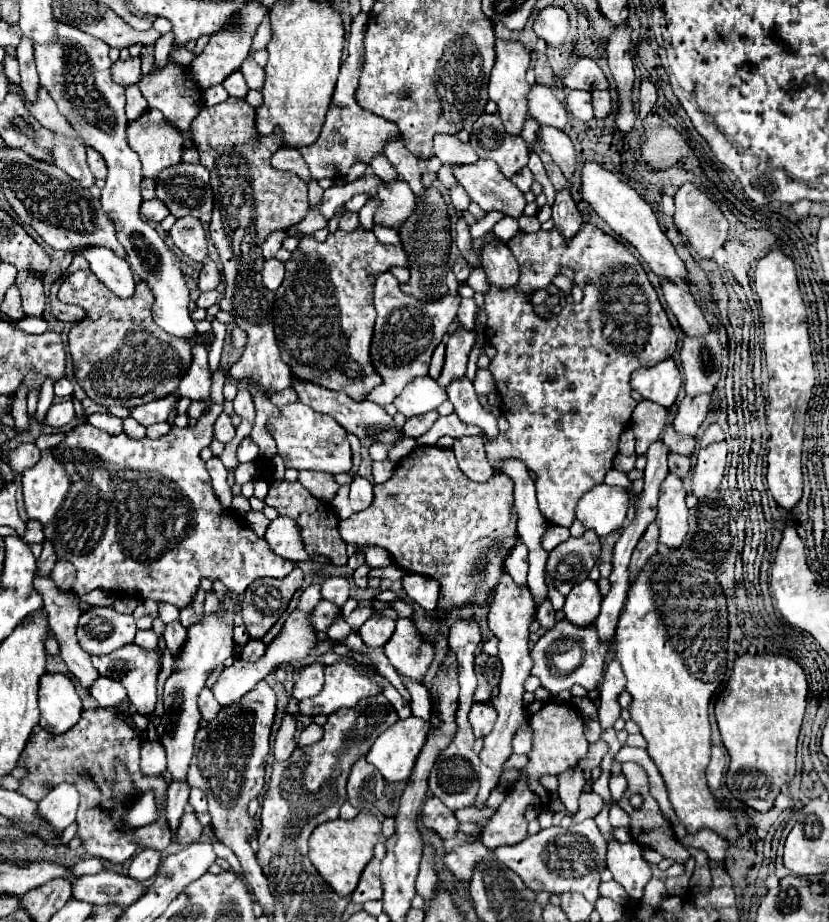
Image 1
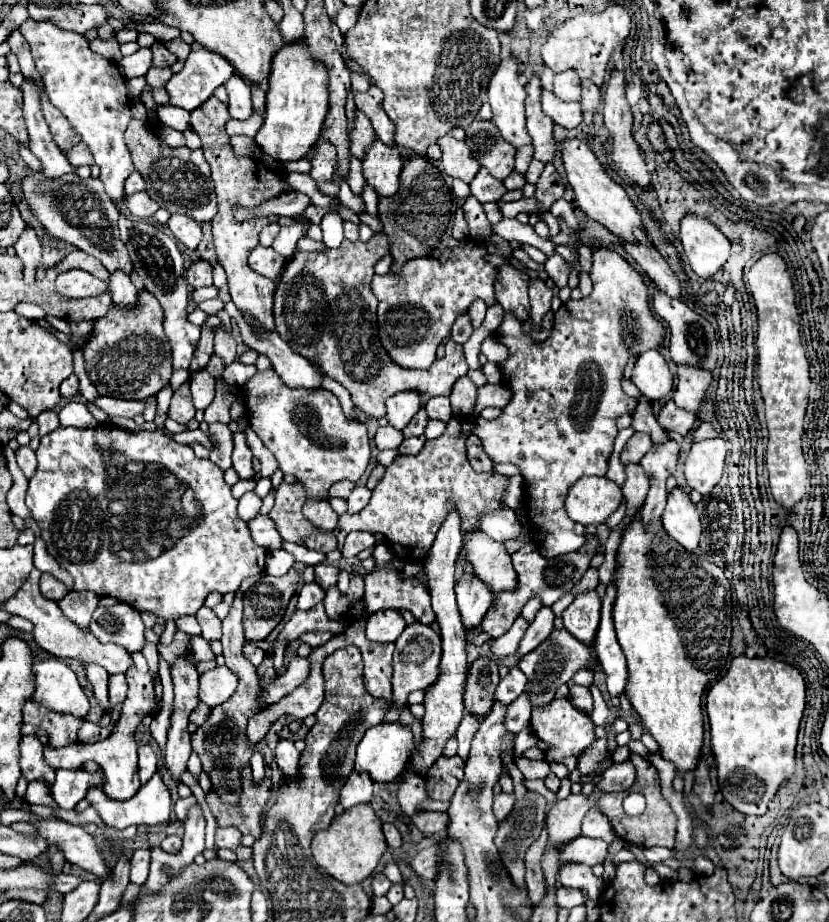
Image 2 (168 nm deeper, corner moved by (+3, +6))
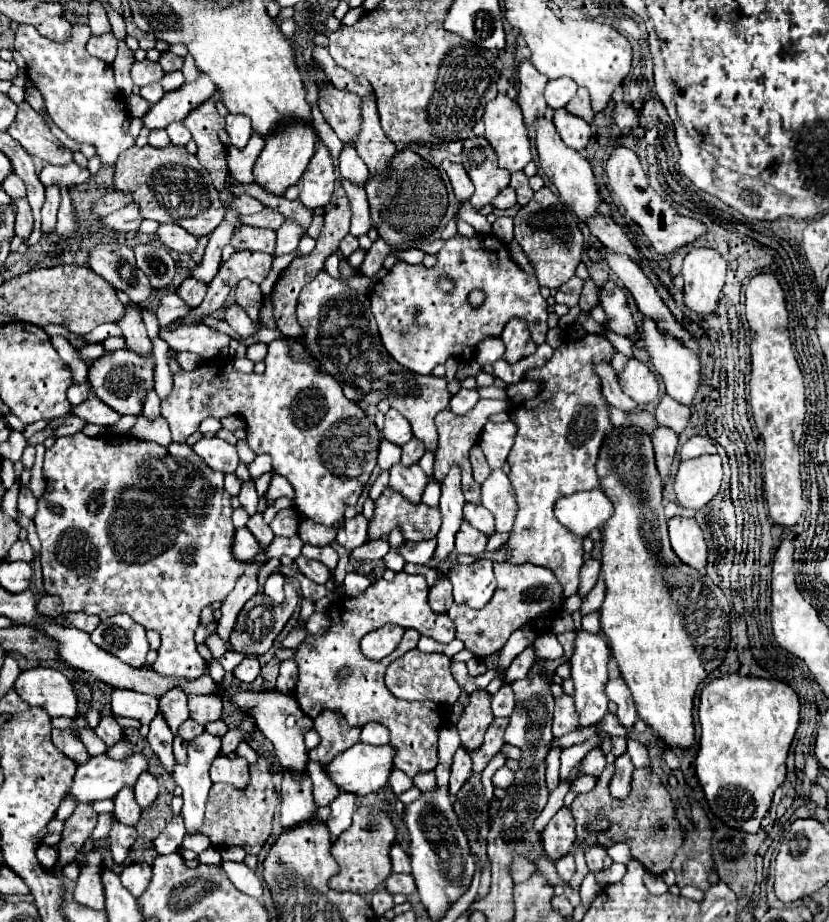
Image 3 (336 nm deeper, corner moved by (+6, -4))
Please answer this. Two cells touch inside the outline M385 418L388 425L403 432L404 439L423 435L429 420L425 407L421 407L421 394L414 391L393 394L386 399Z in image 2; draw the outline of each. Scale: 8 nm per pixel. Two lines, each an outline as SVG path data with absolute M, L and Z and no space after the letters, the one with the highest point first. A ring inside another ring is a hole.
M414 391L393 394L386 399L385 418L388 425L404 430L414 415L421 410L421 394Z
M421 407L421 410L414 415L414 418L410 420L408 425L404 427L404 430L401 430L404 435L404 439L418 437L423 435L425 432L426 424L429 418L427 416L427 412L425 407Z

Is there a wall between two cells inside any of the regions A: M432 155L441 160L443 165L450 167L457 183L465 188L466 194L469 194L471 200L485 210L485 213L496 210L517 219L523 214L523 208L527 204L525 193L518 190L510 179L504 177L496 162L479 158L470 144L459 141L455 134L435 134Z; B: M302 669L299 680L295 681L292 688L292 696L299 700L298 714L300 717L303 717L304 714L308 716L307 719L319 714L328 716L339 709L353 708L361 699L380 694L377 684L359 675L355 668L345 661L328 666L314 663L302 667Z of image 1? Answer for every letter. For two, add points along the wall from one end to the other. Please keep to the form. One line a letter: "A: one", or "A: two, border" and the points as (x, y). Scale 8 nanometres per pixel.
A: two, border (479, 159), (470, 164), (451, 164), (449, 166)
B: two, border (324, 666), (324, 682), (321, 689), (315, 695), (299, 701)

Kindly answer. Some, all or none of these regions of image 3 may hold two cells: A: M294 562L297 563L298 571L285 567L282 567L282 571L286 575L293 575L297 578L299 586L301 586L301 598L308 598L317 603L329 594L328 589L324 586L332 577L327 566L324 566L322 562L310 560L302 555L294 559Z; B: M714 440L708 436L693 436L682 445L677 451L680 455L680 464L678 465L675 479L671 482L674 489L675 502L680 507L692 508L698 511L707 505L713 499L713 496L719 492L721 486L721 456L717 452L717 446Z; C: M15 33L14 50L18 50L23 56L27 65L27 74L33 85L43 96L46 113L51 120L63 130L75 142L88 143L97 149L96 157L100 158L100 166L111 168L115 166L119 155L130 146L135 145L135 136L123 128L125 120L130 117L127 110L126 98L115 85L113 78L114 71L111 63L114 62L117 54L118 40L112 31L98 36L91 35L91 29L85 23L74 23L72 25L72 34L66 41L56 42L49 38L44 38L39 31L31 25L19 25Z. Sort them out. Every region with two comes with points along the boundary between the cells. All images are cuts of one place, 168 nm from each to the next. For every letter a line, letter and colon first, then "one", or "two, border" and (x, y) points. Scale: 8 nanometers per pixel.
A: two, border (297, 571), (316, 584), (323, 585)
B: two, border (715, 453), (702, 453), (681, 461)
C: two, border (91, 35), (85, 44), (86, 51), (110, 65)

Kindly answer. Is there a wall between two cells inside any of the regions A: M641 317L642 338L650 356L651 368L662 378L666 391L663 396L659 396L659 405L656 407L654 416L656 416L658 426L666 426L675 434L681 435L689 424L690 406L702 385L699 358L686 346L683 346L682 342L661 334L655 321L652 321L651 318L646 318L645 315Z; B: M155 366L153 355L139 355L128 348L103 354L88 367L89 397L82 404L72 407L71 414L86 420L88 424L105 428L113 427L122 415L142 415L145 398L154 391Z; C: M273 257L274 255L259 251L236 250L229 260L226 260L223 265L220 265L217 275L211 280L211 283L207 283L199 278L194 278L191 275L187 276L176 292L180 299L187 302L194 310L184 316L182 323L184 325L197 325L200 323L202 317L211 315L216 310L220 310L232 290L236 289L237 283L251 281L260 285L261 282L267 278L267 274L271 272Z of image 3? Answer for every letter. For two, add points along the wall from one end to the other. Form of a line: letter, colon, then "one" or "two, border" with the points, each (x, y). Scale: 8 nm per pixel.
A: two, border (665, 393), (677, 401), (689, 407)
B: two, border (91, 392), (106, 405), (121, 415)
C: two, border (209, 283), (203, 300), (194, 308)

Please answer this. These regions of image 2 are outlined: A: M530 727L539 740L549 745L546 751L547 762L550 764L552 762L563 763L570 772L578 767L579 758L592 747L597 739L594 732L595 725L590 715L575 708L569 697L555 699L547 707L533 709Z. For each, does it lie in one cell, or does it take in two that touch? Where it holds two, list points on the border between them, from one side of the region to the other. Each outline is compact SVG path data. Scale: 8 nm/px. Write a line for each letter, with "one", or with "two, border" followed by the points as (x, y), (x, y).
A: one

